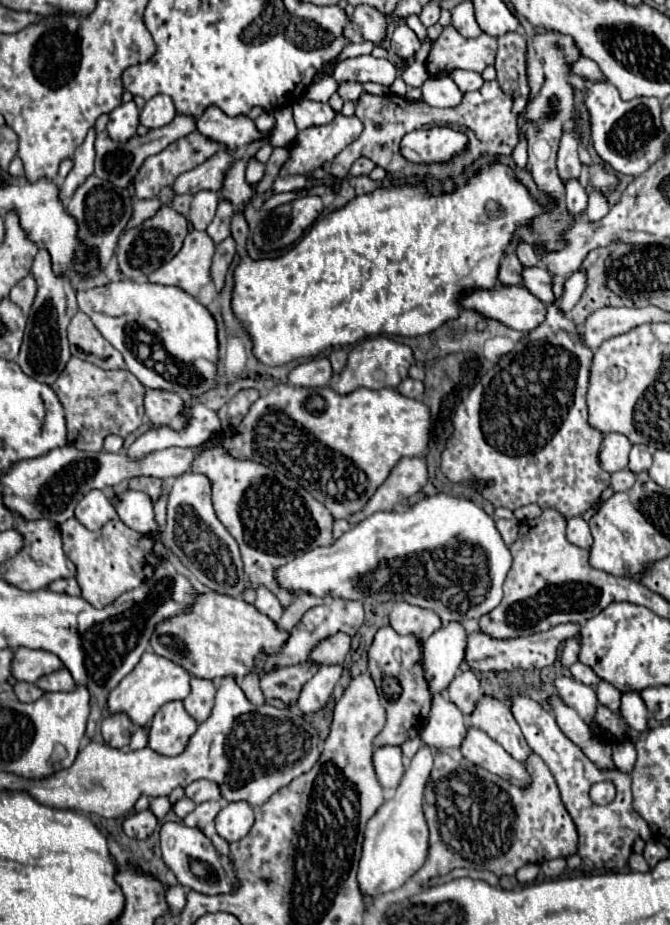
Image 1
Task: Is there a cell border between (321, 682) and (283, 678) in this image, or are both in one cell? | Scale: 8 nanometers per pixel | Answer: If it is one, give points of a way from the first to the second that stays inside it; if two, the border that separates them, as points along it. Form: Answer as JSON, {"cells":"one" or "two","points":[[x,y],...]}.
{"cells":"two","points":[[295,708],[304,683],[316,674],[319,666]]}

